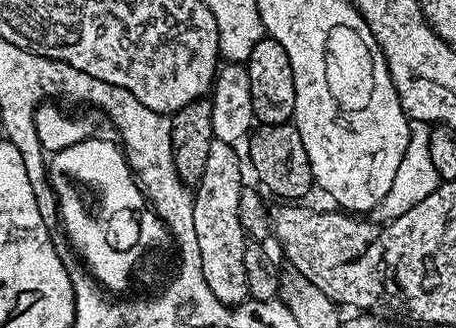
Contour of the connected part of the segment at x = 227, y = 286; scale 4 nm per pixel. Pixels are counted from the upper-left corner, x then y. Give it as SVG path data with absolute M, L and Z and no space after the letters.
M213 138L213 140L211 141L210 150L207 151L207 162L204 167L203 175L198 181L193 193L193 207L192 207L192 219L194 220L196 242L199 245L201 273L204 275L204 279L205 281L207 281L207 285L209 285L209 289L213 291L215 297L217 297L217 299L221 301L223 304L228 305L230 307L240 306L249 297L249 288L247 287L246 283L246 263L245 263L246 247L249 243L247 240L246 229L242 226L240 217L238 215L239 201L245 183L244 182L242 183L243 177L241 175L241 165L243 169L243 163L242 160L240 163L239 157L235 153L235 150L236 148L232 144Z

